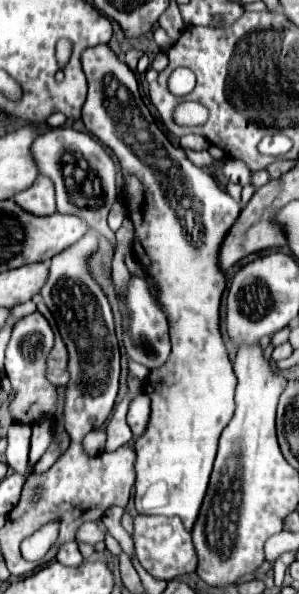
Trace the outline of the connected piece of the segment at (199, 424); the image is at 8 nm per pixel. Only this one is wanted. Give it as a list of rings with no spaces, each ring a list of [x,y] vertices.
[[[108,44],[88,48],[82,54],[82,68],[88,78],[88,100],[82,108],[82,122],[86,130],[108,146],[120,162],[124,180],[122,194],[128,200],[128,218],[134,224],[132,252],[156,284],[156,296],[170,326],[170,356],[160,368],[150,370],[144,382],[144,394],[150,398],[150,420],[146,432],[134,444],[134,502],[140,514],[180,516],[186,530],[192,530],[208,488],[220,432],[234,414],[236,378],[220,334],[220,300],[226,288],[226,276],[218,268],[218,252],[240,214],[240,204],[224,192],[206,170],[192,164],[182,148],[172,146],[172,142],[162,134],[150,110],[142,102],[134,72]]]

